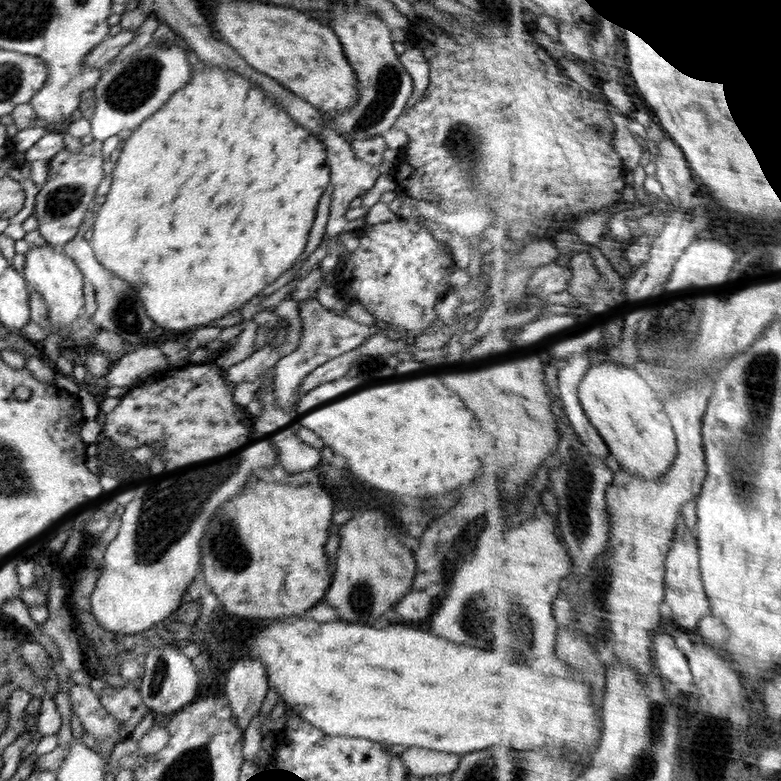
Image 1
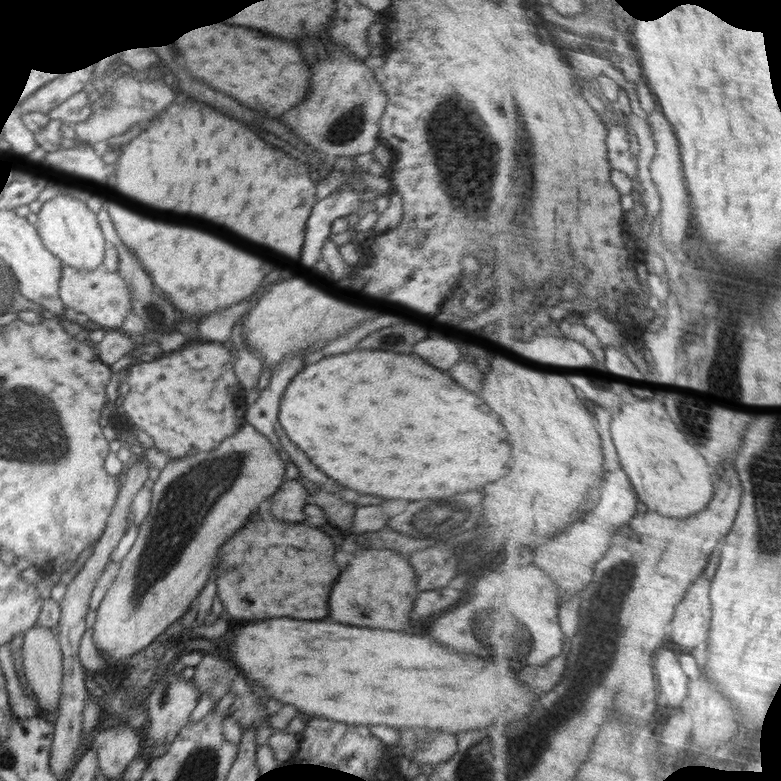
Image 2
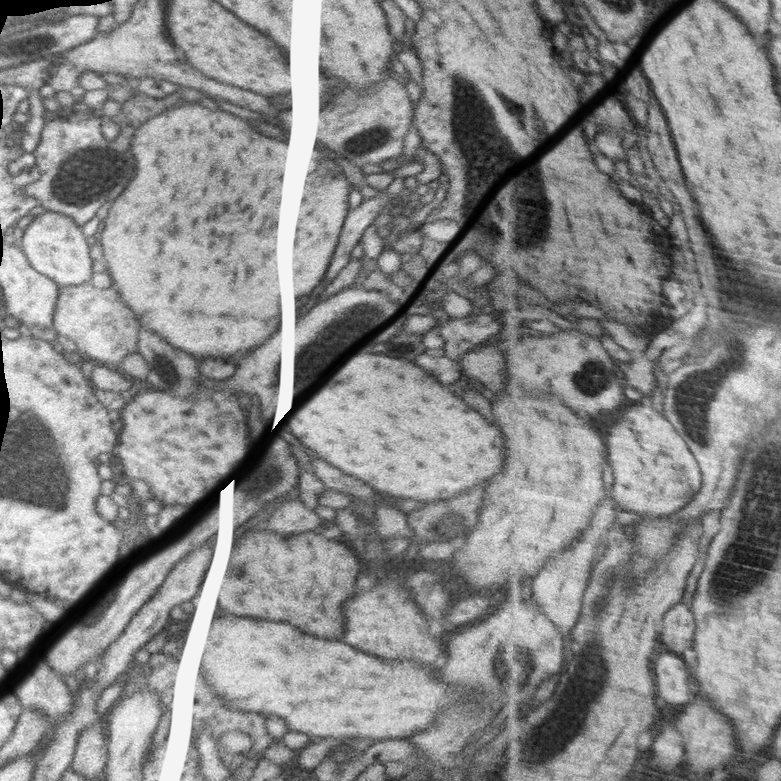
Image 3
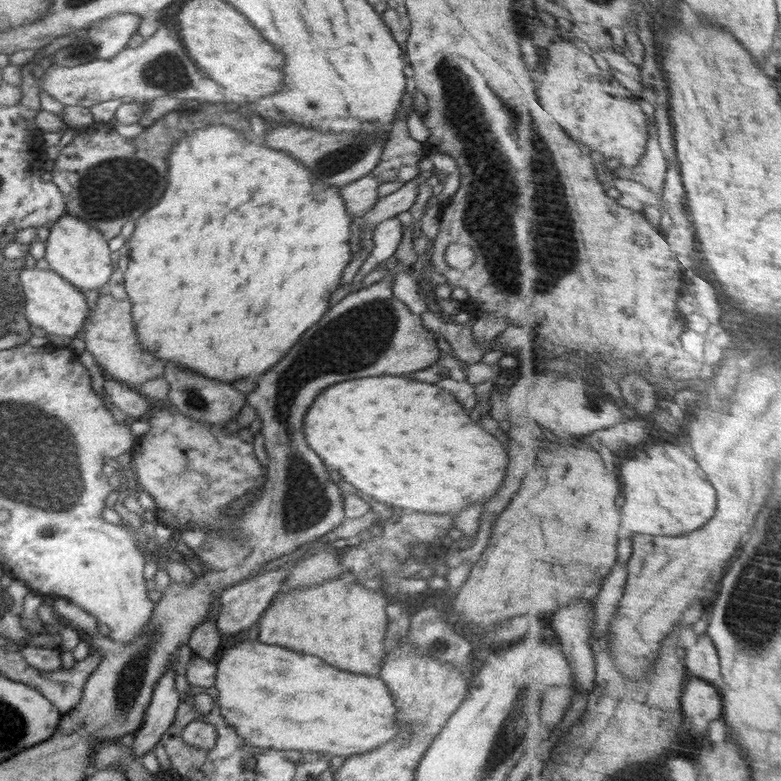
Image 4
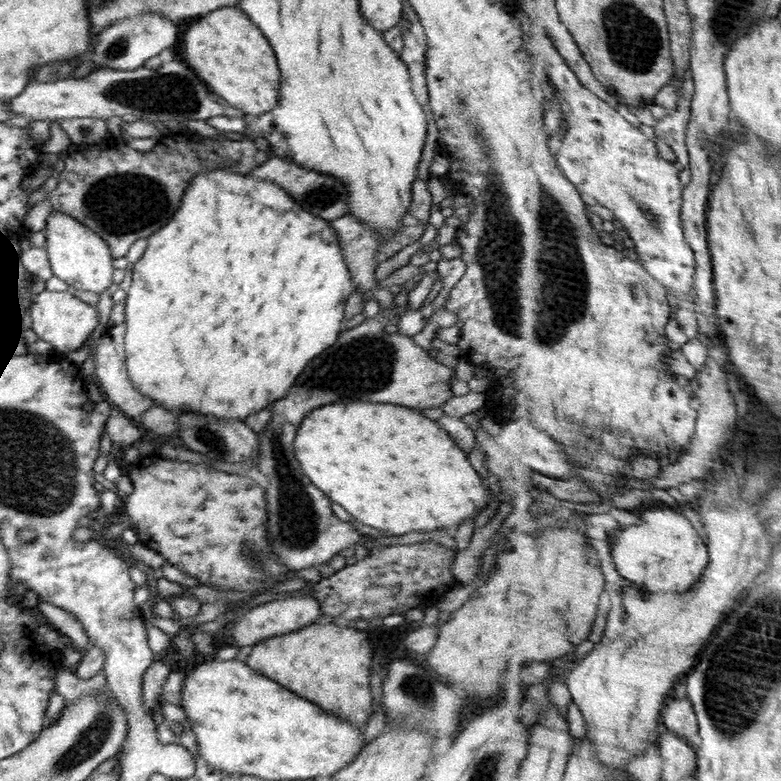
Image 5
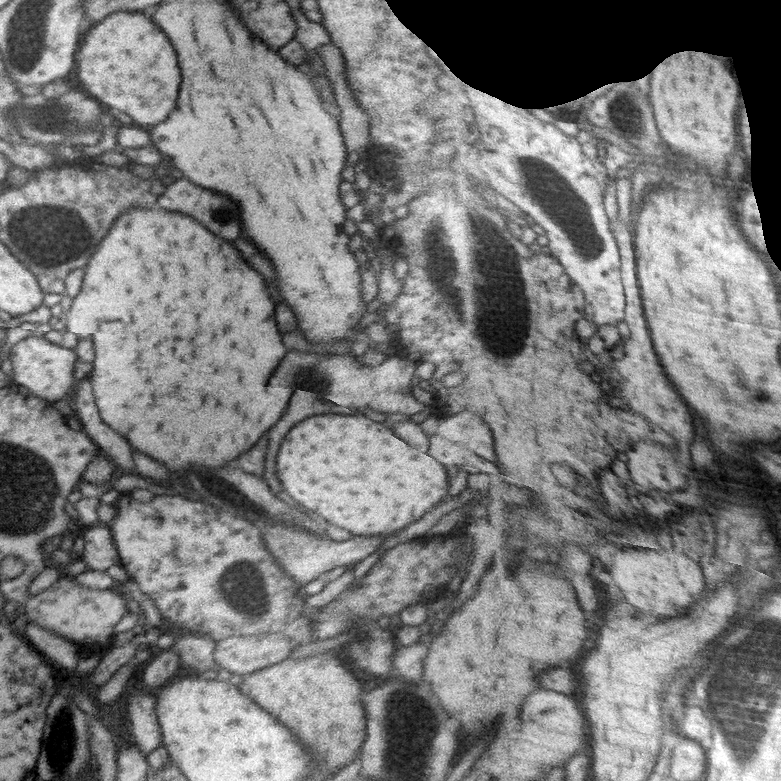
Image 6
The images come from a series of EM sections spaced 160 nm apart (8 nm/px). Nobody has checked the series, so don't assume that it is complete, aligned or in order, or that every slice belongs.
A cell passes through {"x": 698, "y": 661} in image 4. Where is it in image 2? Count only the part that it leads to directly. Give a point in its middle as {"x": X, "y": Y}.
{"x": 694, "y": 622}

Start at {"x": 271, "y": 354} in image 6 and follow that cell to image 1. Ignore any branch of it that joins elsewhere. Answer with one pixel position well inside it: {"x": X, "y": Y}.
{"x": 209, "y": 201}

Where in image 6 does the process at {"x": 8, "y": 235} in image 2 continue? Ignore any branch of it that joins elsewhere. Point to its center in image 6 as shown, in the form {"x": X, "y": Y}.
{"x": 45, "y": 369}

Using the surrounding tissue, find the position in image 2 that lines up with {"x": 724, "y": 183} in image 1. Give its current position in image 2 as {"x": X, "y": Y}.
{"x": 716, "y": 181}

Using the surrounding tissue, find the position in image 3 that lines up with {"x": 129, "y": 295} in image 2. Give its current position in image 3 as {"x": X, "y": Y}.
{"x": 123, "y": 321}

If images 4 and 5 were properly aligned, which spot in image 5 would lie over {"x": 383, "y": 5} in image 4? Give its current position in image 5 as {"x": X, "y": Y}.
{"x": 400, "y": 37}

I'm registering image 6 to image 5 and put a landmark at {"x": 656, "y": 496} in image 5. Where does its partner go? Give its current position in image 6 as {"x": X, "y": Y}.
{"x": 609, "y": 489}

